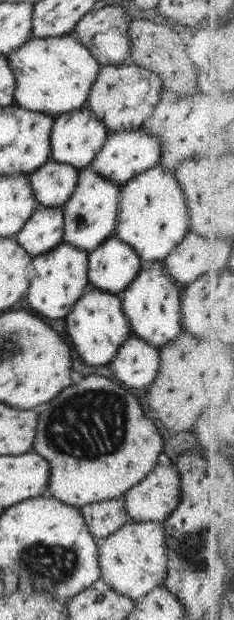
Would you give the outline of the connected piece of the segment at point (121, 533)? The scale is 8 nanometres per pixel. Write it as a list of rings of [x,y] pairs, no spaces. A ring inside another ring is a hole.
[[[129,521],[112,535],[98,540],[97,561],[100,578],[113,590],[129,599],[137,601],[154,587],[161,586],[166,578],[162,522]]]

